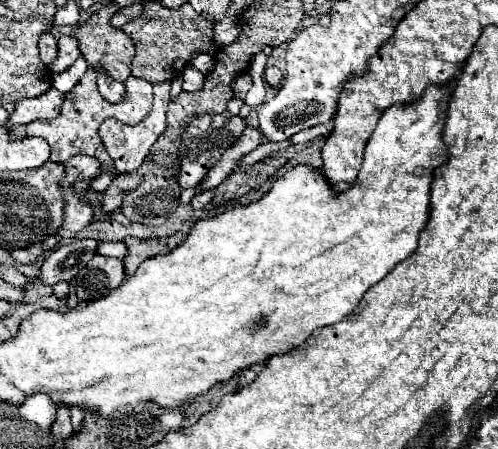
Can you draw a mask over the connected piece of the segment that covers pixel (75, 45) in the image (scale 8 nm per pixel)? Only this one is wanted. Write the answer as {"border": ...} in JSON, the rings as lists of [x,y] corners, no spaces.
{"border":[[[63,36],[57,42],[59,42],[59,52],[57,52],[57,60],[51,64],[53,72],[67,70],[81,56],[79,40],[75,36]]]}

